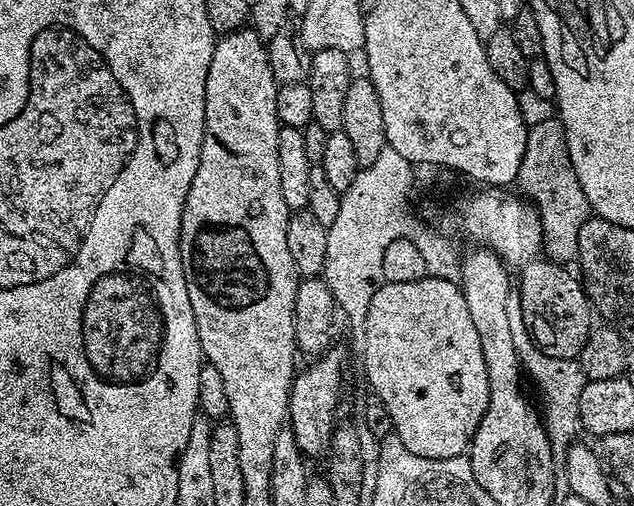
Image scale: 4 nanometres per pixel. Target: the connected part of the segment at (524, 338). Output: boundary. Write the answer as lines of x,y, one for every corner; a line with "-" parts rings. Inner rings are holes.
518,315
513,316
510,331
514,334
514,347
520,356
523,372
527,376
528,373
532,376
532,381
536,384
541,399
544,400
542,420
544,430
548,432
548,441
552,444
553,450
567,450
568,446
577,440
576,432
579,434
582,429
580,424
580,400
586,384
582,367
578,363
554,361
551,357
547,357
532,342
532,336
528,333
526,323

